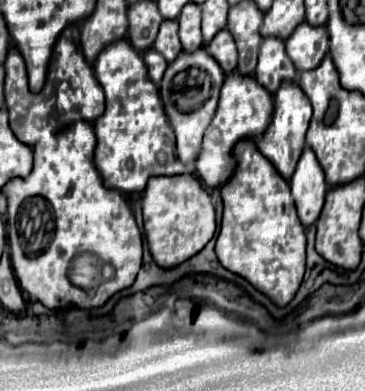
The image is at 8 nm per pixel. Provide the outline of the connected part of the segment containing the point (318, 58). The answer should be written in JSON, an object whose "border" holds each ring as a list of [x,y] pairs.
{"border":[[[302,22],[286,38],[286,54],[294,62],[298,72],[316,68],[328,52],[328,32],[326,26],[310,26]]]}

